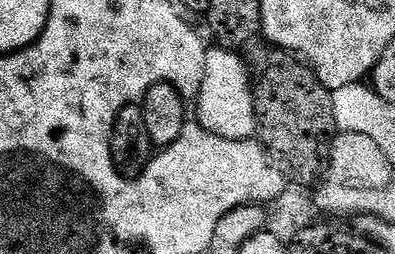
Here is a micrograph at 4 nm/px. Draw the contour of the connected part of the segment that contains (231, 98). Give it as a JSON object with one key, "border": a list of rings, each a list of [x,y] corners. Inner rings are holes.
{"border":[[[212,46],[206,54],[202,87],[194,105],[196,121],[214,134],[226,140],[242,141],[255,137],[257,120],[254,119],[253,85],[245,61],[239,53],[227,48]]]}

